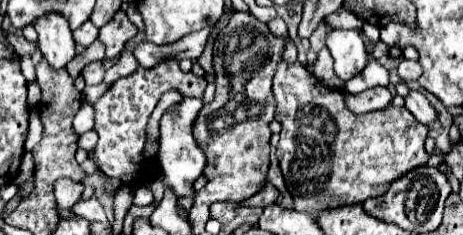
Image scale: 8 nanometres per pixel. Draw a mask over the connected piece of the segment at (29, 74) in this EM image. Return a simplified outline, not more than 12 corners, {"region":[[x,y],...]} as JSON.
{"region":[[21,56],[21,70],[29,84],[35,82],[31,56]]}

